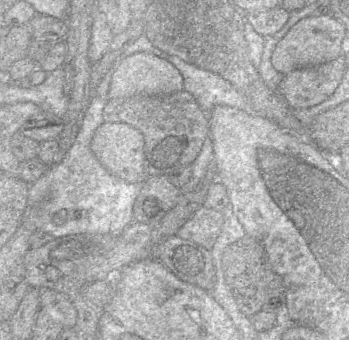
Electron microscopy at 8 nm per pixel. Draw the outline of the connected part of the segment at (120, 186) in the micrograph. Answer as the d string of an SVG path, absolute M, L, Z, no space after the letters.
M93 95L86 107L77 137L63 160L48 166L44 174L29 185L27 212L37 231L50 234L54 238L75 234L119 235L133 222L133 204L139 195L142 183L128 183L111 174L98 161L90 147L95 131L104 123L103 109L107 101L107 98Z

